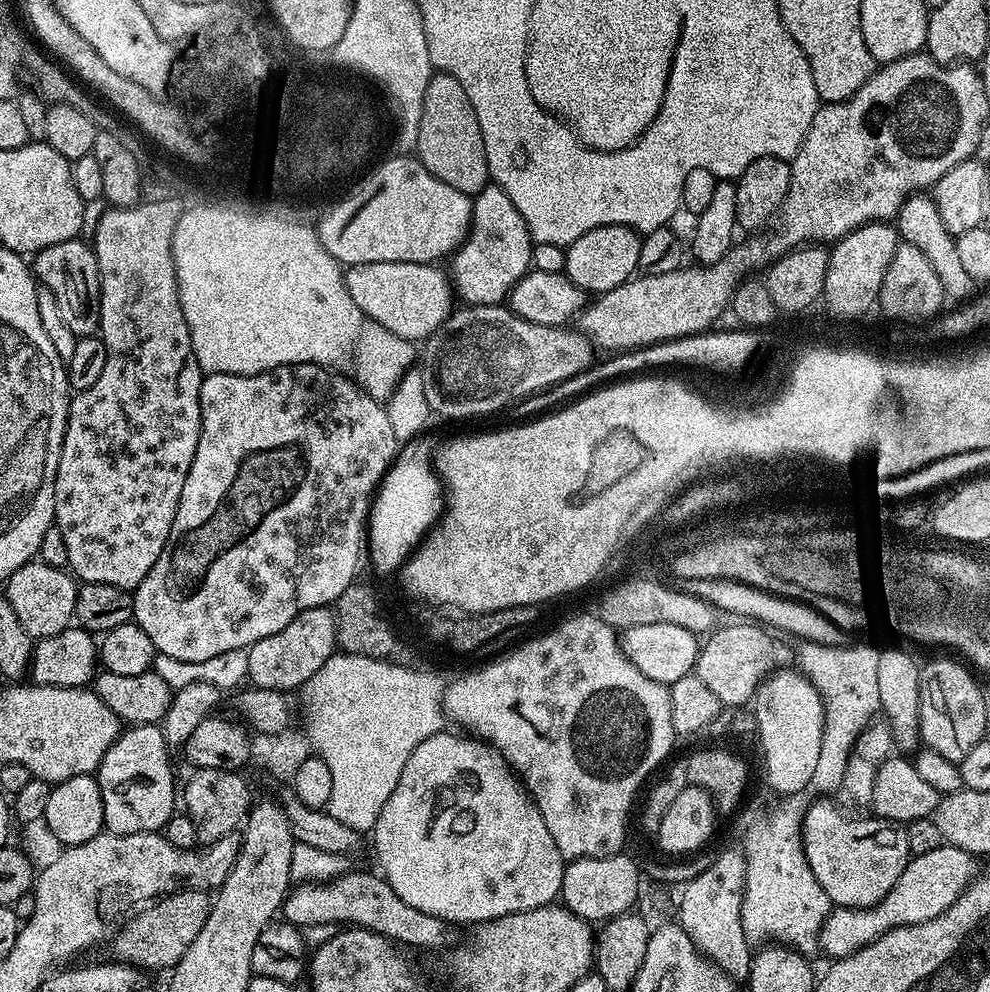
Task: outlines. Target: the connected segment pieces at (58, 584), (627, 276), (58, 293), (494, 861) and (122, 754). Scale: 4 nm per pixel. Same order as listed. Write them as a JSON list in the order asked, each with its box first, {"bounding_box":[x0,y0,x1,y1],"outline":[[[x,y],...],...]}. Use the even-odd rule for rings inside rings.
[{"bounding_box":[6,558,77,638],"outline":[[[39,558],[14,570],[6,581],[10,606],[18,614],[18,622],[22,622],[33,638],[53,636],[70,627],[76,614],[77,587],[77,581],[65,569],[50,566]]]},{"bounding_box":[563,224,642,294],"outline":[[[621,224],[598,226],[566,248],[566,266],[563,273],[570,277],[586,294],[609,292],[637,275],[642,254],[642,236]]]},{"bounding_box":[34,238,100,337],"outline":[[[77,238],[46,246],[34,256],[34,275],[43,287],[54,294],[62,322],[70,326],[72,333],[79,337],[94,336],[100,331],[100,275],[96,253],[91,243]]]},{"bounding_box":[370,731,566,926],"outline":[[[438,731],[430,738],[426,738],[426,742],[418,742],[410,758],[406,758],[406,766],[402,766],[402,774],[398,778],[398,786],[394,786],[394,794],[386,798],[386,806],[382,806],[382,814],[378,814],[378,822],[370,833],[370,839],[376,847],[376,860],[381,868],[379,871],[394,890],[394,894],[402,898],[402,902],[414,906],[414,910],[422,910],[422,914],[434,914],[434,918],[442,918],[453,926],[459,926],[459,924],[475,926],[484,923],[485,920],[497,920],[506,914],[538,910],[538,906],[553,903],[560,895],[566,861],[558,846],[554,846],[554,838],[550,838],[550,830],[546,830],[546,822],[538,806],[532,801],[528,789],[524,787],[519,775],[513,772],[498,749],[471,735],[455,736],[448,731]]]},{"bounding_box":[96,724,178,836],"outline":[[[154,724],[128,726],[106,750],[96,780],[102,790],[104,827],[125,836],[143,832],[160,832],[178,808],[178,784],[172,777],[170,749],[164,740],[163,727]]]}]

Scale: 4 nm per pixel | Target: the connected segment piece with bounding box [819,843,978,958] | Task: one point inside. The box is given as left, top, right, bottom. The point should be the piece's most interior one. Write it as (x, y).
(931, 882)

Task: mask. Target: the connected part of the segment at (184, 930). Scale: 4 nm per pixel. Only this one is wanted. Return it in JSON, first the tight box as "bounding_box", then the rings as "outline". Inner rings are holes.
{"bounding_box":[110,890,212,970],"outline":[[[204,890],[174,892],[147,906],[141,907],[131,918],[123,921],[122,927],[110,941],[110,949],[117,961],[130,964],[141,970],[165,968],[171,970],[190,950],[190,942],[198,938],[198,930],[206,926],[206,918],[212,909],[212,900]]]}

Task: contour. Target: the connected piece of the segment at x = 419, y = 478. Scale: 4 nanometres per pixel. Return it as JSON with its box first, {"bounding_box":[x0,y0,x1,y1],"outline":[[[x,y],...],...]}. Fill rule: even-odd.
{"bounding_box":[366,435,446,576],"outline":[[[428,435],[416,436],[399,447],[373,497],[366,544],[368,562],[380,576],[395,575],[443,515],[446,494],[434,463],[438,446]]]}

